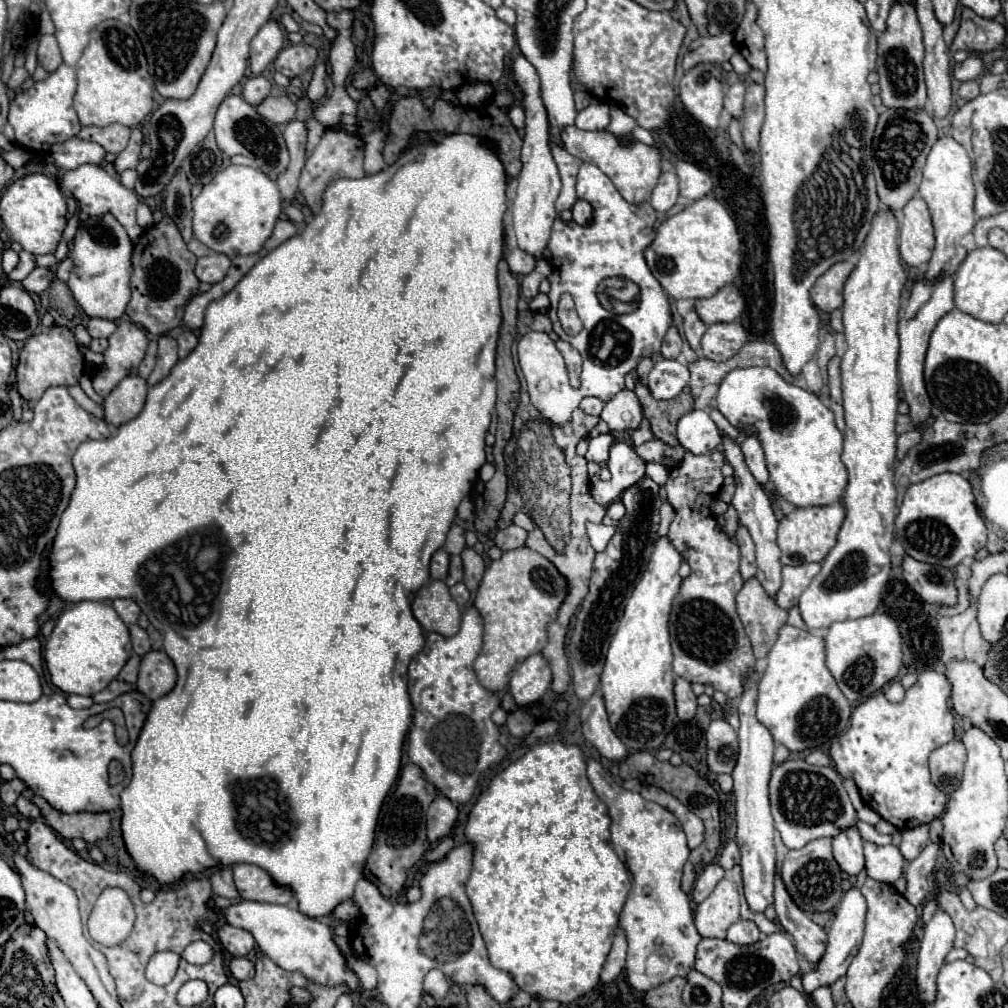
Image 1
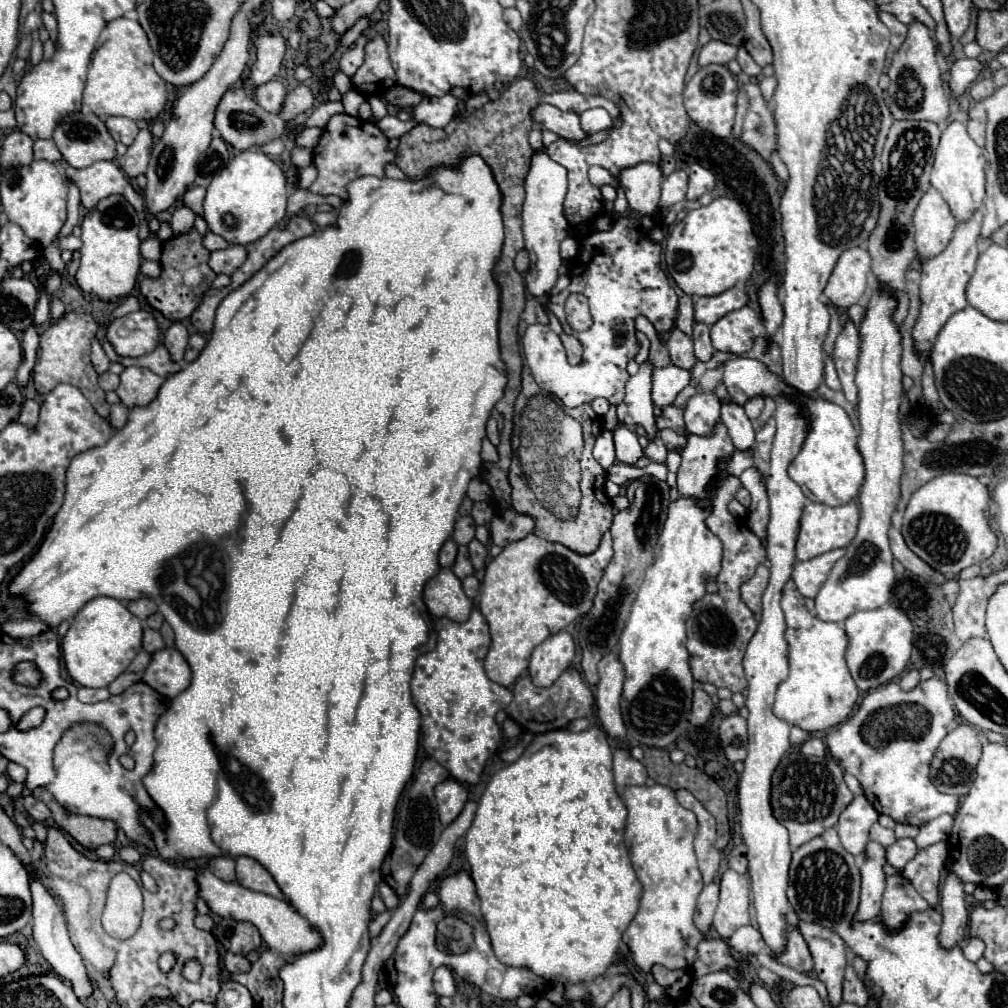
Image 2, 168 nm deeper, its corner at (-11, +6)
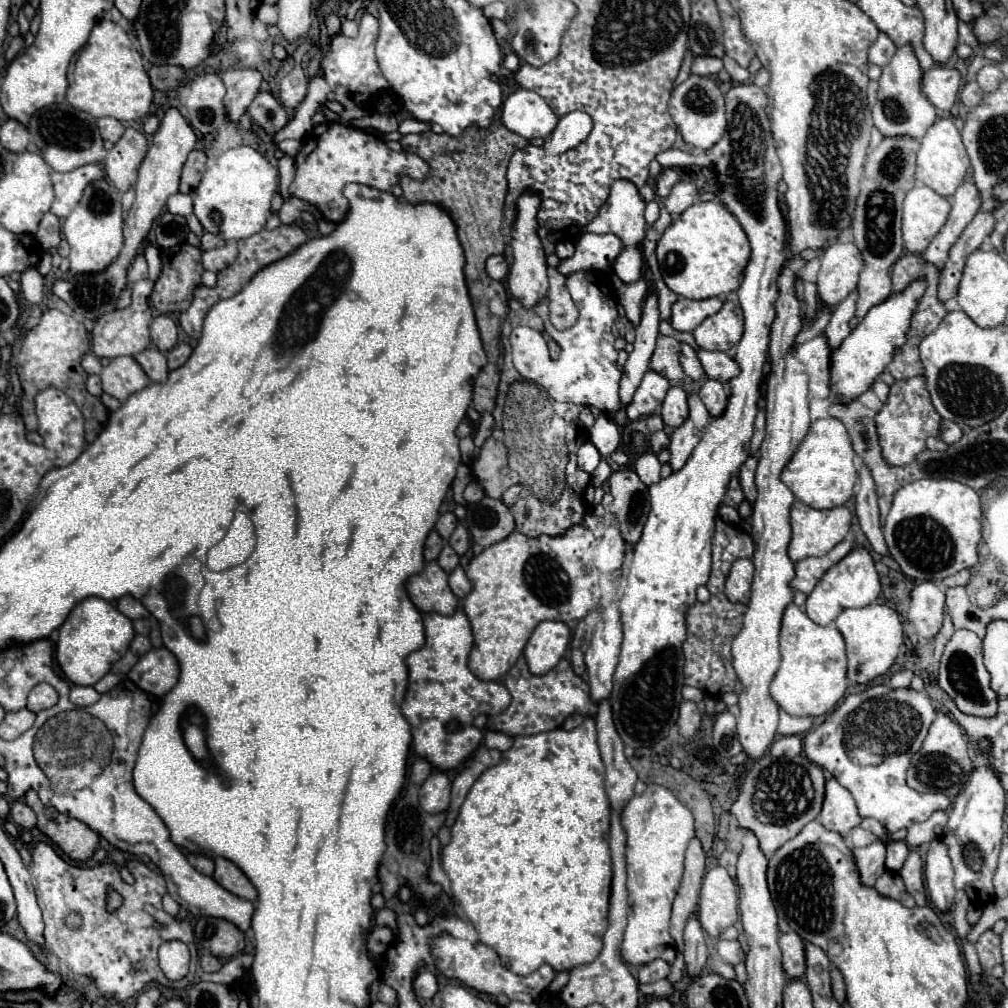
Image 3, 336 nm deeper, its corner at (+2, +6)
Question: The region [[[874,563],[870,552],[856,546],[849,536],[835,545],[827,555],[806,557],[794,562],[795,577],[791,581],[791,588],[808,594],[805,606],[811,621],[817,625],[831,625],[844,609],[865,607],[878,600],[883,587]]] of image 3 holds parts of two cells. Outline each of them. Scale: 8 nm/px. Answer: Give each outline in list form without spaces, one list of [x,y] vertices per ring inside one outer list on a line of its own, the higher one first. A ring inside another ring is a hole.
[[[851,536],[835,545],[827,555],[822,557],[806,557],[801,561],[794,562],[795,577],[791,581],[791,588],[801,593],[809,594],[815,584],[822,579],[823,575],[835,564],[839,563],[850,551],[855,549],[856,544]]]
[[[855,546],[839,563],[831,567],[815,584],[806,599],[806,614],[817,625],[831,625],[844,609],[860,608],[878,600],[882,591],[882,580],[875,569],[874,559],[866,548]]]

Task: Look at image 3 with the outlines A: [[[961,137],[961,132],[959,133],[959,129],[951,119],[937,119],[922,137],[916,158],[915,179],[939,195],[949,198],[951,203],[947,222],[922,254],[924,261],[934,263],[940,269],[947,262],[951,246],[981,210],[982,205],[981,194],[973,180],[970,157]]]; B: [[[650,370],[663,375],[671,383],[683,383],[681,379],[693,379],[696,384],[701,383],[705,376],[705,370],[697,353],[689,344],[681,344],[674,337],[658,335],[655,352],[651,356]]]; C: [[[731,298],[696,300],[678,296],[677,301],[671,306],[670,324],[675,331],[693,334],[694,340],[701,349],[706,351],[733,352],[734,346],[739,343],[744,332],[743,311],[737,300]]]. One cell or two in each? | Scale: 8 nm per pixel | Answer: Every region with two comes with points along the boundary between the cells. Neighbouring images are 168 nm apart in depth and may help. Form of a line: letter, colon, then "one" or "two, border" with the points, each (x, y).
A: two, border (970, 168), (963, 175), (962, 182), (949, 198)
B: two, border (682, 344), (679, 350), (679, 364), (685, 378)
C: two, border (723, 299), (719, 309), (707, 316), (692, 332)

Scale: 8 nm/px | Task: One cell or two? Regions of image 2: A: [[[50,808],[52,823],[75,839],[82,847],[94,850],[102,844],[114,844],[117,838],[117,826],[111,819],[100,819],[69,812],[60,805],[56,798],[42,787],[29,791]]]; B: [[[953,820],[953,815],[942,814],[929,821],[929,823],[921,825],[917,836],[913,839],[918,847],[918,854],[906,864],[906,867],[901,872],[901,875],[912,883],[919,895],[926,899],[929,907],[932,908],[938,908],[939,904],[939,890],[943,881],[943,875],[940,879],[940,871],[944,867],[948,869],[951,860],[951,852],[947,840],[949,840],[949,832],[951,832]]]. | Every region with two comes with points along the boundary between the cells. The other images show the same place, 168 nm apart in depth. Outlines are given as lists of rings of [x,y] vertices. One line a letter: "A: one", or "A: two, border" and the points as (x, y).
A: one
B: two, border (946, 840), (933, 842), (918, 850)

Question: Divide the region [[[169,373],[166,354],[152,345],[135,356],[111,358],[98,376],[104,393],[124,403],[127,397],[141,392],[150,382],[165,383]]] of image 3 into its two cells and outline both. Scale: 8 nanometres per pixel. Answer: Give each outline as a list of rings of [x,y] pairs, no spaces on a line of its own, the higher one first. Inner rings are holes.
[[[154,345],[150,346],[147,350],[135,354],[135,361],[139,363],[143,371],[145,371],[150,382],[165,383],[169,375],[169,369],[166,360],[166,354],[159,351]]]
[[[134,356],[111,358],[109,364],[103,366],[103,370],[98,376],[101,377],[104,393],[123,403],[132,393],[141,392],[141,389],[150,384],[150,379],[139,363],[135,361]]]

